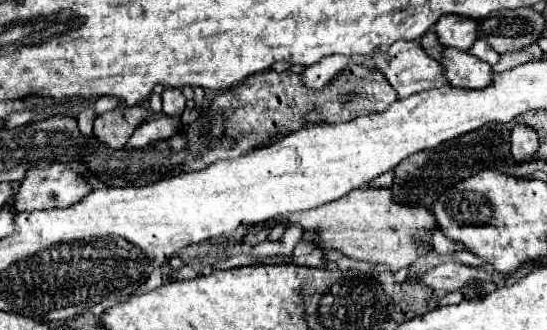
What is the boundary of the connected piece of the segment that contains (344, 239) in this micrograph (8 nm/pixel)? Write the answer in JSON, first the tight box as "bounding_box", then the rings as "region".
{"bounding_box":[267,187,439,271],"region":[[[361,187],[335,203],[327,203],[311,211],[299,211],[299,215],[285,215],[283,219],[267,223],[267,227],[275,227],[281,221],[287,221],[289,225],[299,223],[303,231],[315,229],[319,233],[321,251],[337,249],[353,259],[385,263],[391,271],[409,267],[419,257],[427,255],[433,249],[431,235],[439,229],[429,207],[401,205],[393,199],[393,191],[389,187]]]}

